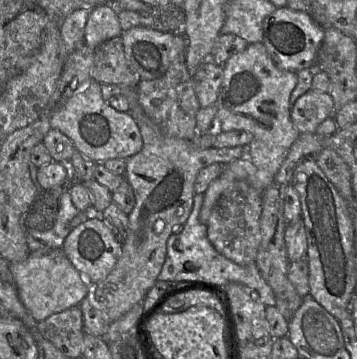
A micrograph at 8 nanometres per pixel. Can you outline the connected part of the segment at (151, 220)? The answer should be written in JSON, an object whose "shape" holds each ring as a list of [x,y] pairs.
{"shape":[[[101,84],[105,101],[116,95],[127,98],[131,116],[136,121],[143,139],[140,152],[128,158],[125,178],[131,186],[135,205],[128,214],[128,227],[122,238],[121,254],[108,276],[98,284],[89,284],[89,299],[92,306],[100,309],[110,323],[119,320],[159,281],[158,275],[166,259],[167,240],[173,228],[183,225],[193,207],[194,184],[201,169],[214,163],[227,165],[247,156],[245,147],[199,148],[191,140],[166,136],[145,114],[138,101],[136,87]]]}

